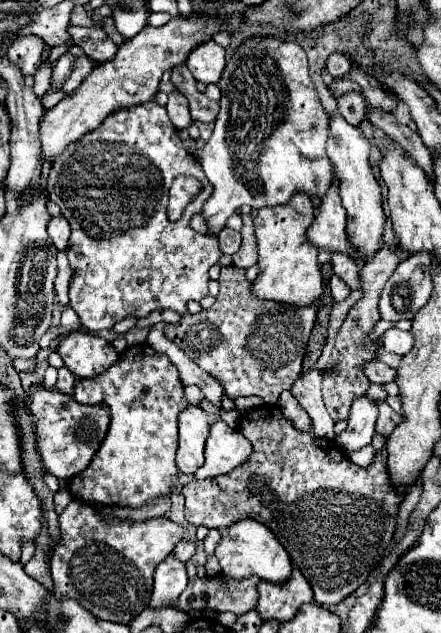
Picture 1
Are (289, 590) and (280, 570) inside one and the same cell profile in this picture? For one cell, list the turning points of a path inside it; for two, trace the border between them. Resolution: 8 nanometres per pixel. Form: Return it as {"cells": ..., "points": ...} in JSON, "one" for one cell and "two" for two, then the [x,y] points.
{"cells":"two","points":[[261,580],[269,581],[270,583],[284,583],[284,581],[287,581],[290,578],[293,564]]}

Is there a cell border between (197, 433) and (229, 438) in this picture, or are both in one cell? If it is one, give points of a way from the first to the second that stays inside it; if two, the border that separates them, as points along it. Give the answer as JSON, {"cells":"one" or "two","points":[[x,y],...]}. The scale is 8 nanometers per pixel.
{"cells":"two","points":[[194,474],[205,463],[205,446],[210,434],[211,426]]}

